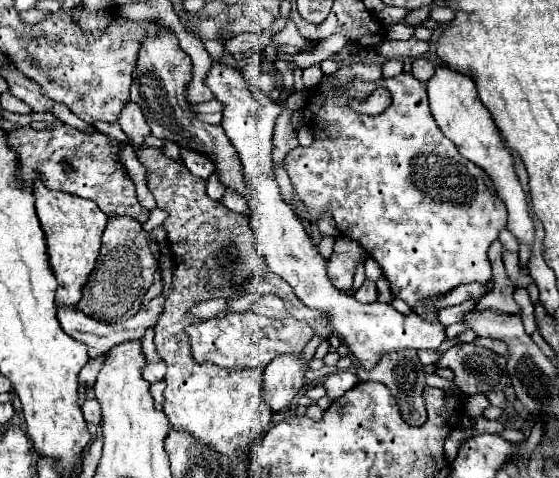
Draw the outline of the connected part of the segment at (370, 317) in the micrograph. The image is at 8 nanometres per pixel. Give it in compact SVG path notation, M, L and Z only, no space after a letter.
M220 61L212 63L204 81L206 81L206 87L216 95L216 99L224 103L221 125L230 139L230 143L238 151L240 161L244 165L244 171L248 175L248 185L252 187L252 199L248 201L252 211L254 211L252 213L252 229L256 235L260 235L260 251L266 259L268 269L272 273L276 273L276 275L266 273L262 277L256 277L256 281L250 279L250 283L244 287L244 291L246 293L274 293L274 295L278 295L284 301L286 311L292 317L302 319L306 323L314 323L318 319L324 319L324 315L326 315L330 319L332 329L338 331L338 335L350 347L352 355L366 369L372 369L376 365L382 351L438 349L440 343L446 339L446 331L444 331L442 323L426 321L424 317L420 317L416 313L402 315L396 309L392 309L392 305L388 305L388 303L378 303L378 301L360 303L360 301L352 299L352 295L338 291L326 275L326 259L320 257L316 245L308 237L300 219L294 215L292 207L288 207L284 203L280 189L278 189L278 183L276 183L274 173L272 173L274 121L284 108L290 108L292 111L299 110L305 103L307 91L294 92L283 104L272 101L264 93L260 93L262 99L258 99L258 95L254 95L250 91L250 87L244 81L240 71L230 67L230 65L224 65Z

